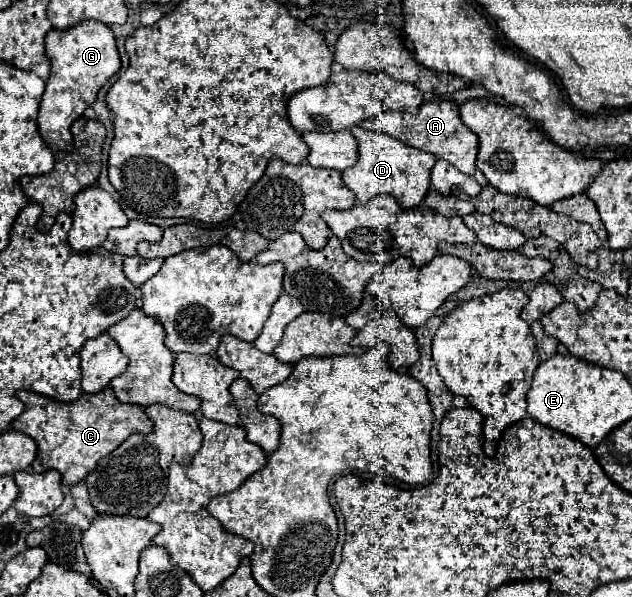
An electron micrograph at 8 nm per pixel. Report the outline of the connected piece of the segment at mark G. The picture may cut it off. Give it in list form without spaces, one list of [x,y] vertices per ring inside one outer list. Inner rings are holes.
[[[85,22],[67,30],[51,30],[45,36],[45,52],[51,60],[51,76],[45,84],[39,106],[37,128],[51,150],[73,150],[71,124],[89,108],[103,84],[119,72],[121,58],[115,46],[115,36],[103,22]]]

